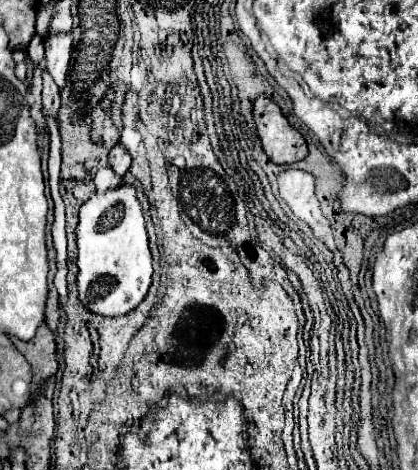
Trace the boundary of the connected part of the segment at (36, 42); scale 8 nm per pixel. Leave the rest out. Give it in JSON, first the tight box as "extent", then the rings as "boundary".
{"extent":[27,35,43,67],"boundary":[[[35,35],[29,43],[29,49],[27,49],[27,57],[31,59],[33,67],[37,67],[41,61],[43,61],[43,39],[41,35]]]}

